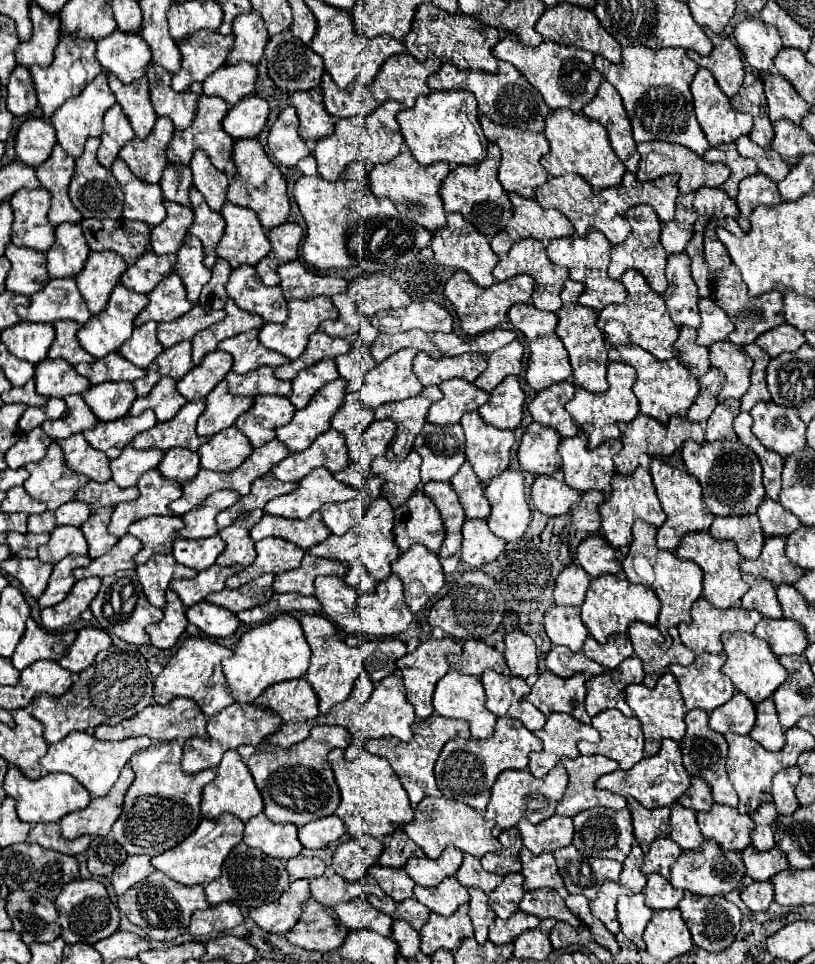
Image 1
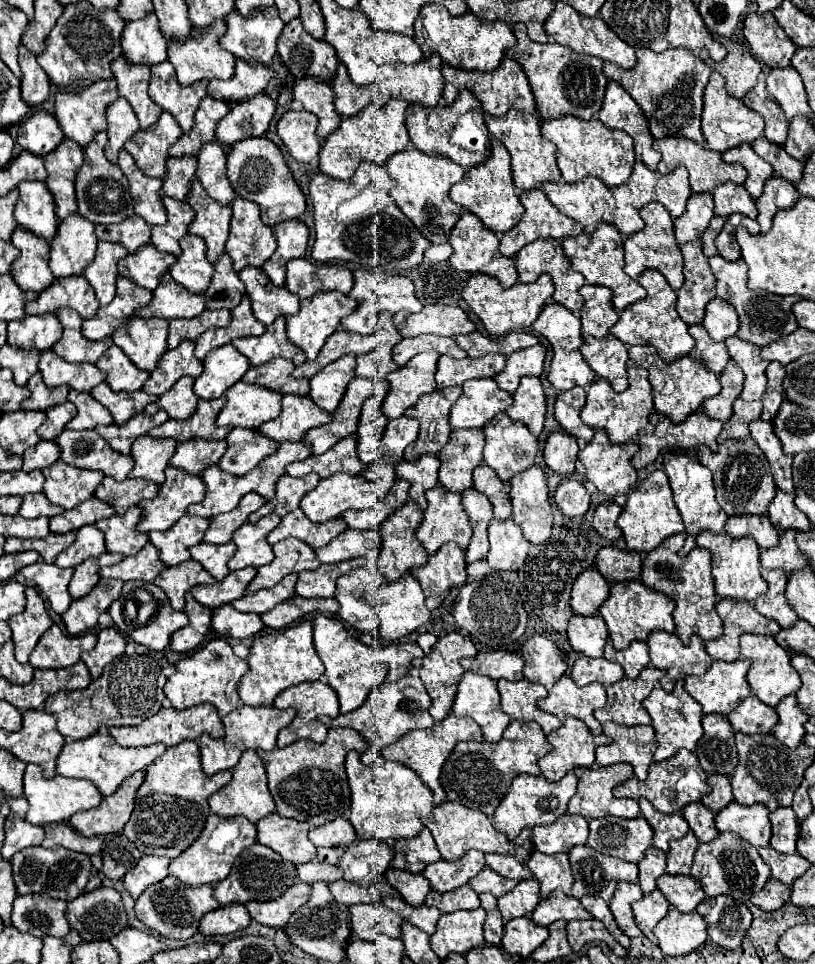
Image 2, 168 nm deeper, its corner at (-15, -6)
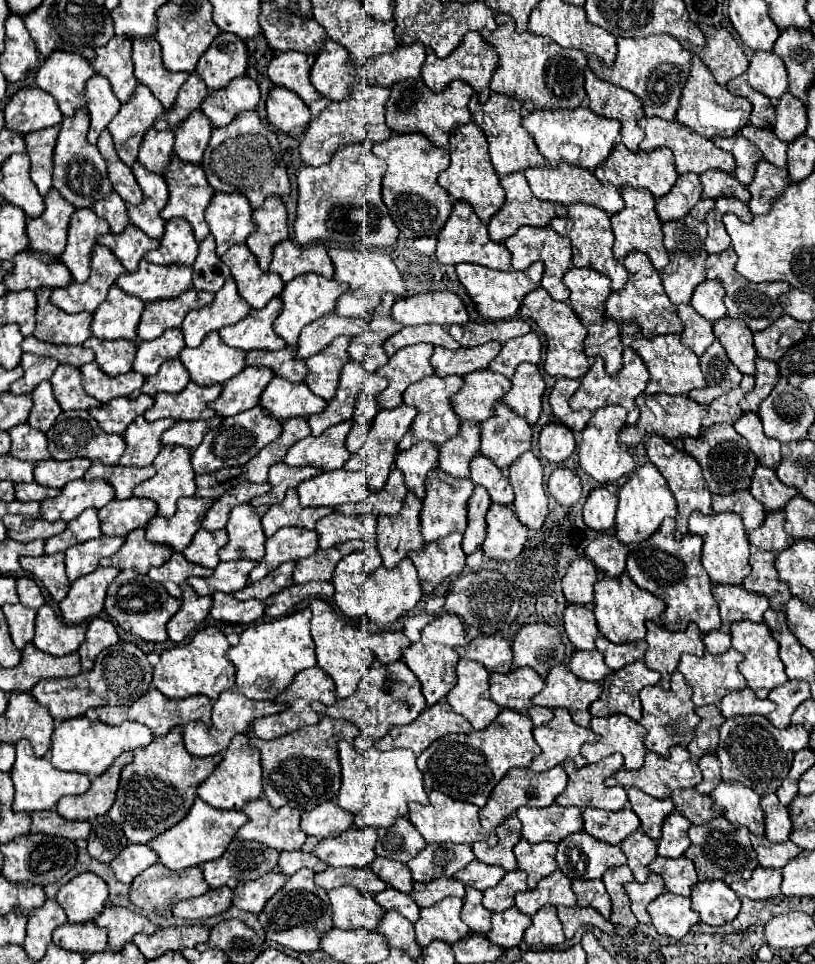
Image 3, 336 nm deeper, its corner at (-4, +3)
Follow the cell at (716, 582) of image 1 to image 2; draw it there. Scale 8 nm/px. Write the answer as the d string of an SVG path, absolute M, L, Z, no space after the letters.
M701 532L697 536L697 546L707 548L713 554L713 580L715 580L715 592L721 598L741 598L753 602L757 596L767 592L767 582L761 576L761 564L759 564L759 546L751 538L739 538L731 540L725 532Z

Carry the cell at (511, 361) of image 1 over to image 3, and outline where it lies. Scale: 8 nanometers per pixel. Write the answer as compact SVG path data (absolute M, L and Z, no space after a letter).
M530 331L522 337L516 337L516 339L510 339L508 343L504 343L502 351L490 363L488 369L510 379L520 363L538 363L540 351L542 351L542 343L540 343L538 335L534 331Z

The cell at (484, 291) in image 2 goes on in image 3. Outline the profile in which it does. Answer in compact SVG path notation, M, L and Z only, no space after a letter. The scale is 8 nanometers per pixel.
M536 261L532 263L526 271L496 271L496 269L488 269L484 265L474 265L474 263L458 263L456 265L456 275L460 279L460 283L466 287L468 295L472 297L476 311L486 319L486 321L500 321L500 319L512 319L520 305L522 299L530 293L540 289L540 279L542 279L542 263Z

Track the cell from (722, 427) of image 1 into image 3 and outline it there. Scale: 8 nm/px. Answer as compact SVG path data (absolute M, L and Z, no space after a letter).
M744 375L736 389L732 389L726 395L714 399L708 405L708 417L704 419L704 427L716 425L716 423L730 423L730 425L734 425L736 419L740 419L740 415L742 415L742 409L738 407L738 403L740 403L740 399L746 393L752 391L752 387L754 387L754 377Z

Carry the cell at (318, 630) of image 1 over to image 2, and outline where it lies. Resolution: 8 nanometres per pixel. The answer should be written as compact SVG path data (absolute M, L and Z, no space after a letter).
M319 614L313 622L313 632L315 632L317 654L321 656L321 662L325 664L327 684L337 692L343 714L359 708L375 686L389 682L387 680L387 664L383 662L385 660L383 648L387 648L389 645L367 646L367 644L363 644L335 616Z

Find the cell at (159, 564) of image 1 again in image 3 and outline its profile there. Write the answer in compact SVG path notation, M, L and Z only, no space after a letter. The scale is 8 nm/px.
M174 553L164 565L160 567L152 567L148 571L148 577L152 581L158 581L160 585L164 585L164 589L180 599L182 591L180 591L180 585L192 577L192 575L198 575L198 577L210 577L212 575L212 569L206 569L206 567L200 567L196 563L190 563L182 553Z

